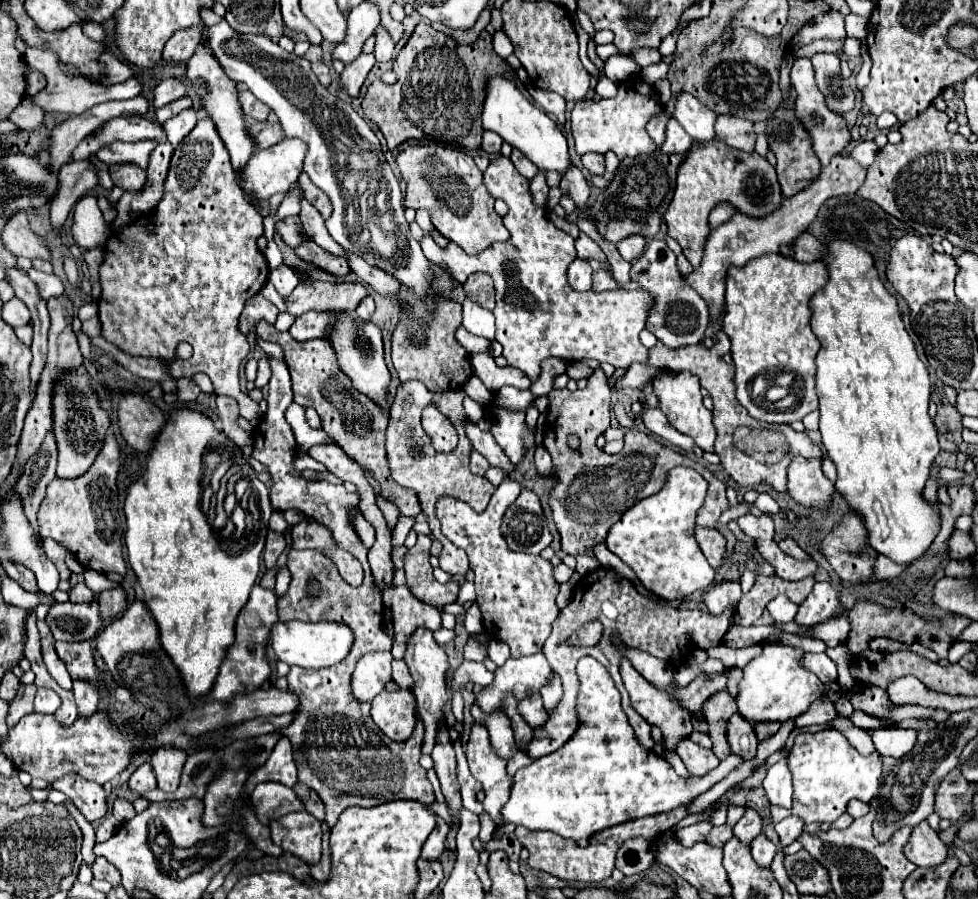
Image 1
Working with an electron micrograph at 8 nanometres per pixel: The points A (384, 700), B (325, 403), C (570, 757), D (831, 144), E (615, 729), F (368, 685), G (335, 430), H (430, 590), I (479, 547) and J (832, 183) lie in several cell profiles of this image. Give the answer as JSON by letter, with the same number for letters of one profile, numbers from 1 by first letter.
{"A":1,"B":2,"C":3,"D":4,"E":3,"F":5,"G":2,"H":6,"I":7,"J":8}

